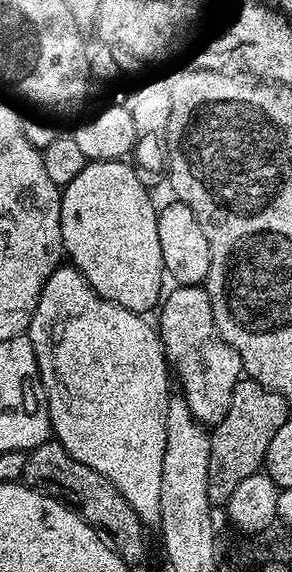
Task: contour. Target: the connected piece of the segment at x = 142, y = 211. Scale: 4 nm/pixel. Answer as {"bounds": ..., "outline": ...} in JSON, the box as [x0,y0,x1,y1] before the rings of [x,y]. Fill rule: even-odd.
{"bounds":[61,159,165,314],"outline":[[[126,159],[90,161],[62,189],[61,238],[66,259],[101,298],[147,314],[165,292],[161,238],[157,238],[159,214],[143,185],[144,177],[127,163]]]}

